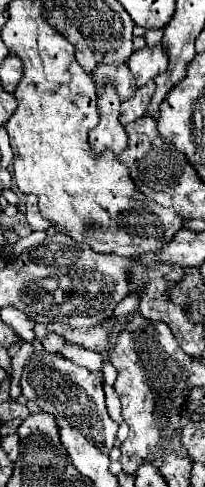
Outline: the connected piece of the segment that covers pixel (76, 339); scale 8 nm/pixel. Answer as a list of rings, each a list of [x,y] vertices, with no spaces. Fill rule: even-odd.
[[[49,323],[49,325],[35,325],[35,337],[37,339],[43,339],[49,331],[53,333],[59,333],[63,335],[67,341],[71,343],[77,343],[77,345],[83,345],[85,349],[91,349],[103,357],[107,357],[107,349],[111,349],[109,345],[109,333],[111,333],[111,325],[105,327],[105,325],[97,325],[93,329],[73,329],[73,327],[67,327],[67,325],[61,325],[61,323]]]

